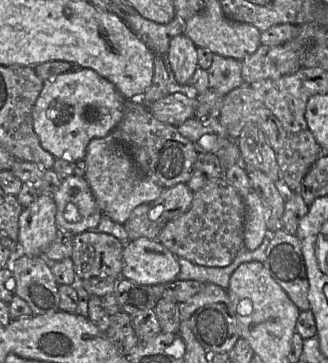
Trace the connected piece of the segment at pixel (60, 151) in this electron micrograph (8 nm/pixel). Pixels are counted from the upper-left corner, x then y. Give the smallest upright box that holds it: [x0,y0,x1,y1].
[32,68,126,162]

